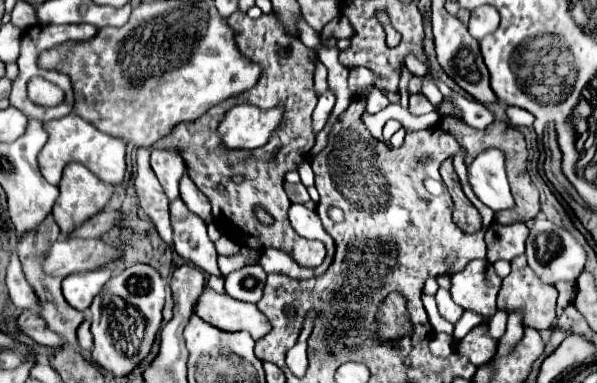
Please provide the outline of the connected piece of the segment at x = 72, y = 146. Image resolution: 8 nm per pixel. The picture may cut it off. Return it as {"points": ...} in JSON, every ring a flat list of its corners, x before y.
{"points":[[69,113,61,119,53,119,47,121,45,127,49,127,49,143,45,143,45,147,41,149,39,155,39,163,41,163,41,173,45,175,45,179,49,183,59,183,63,167,71,161,79,161,85,167,93,169,93,173,103,179,105,183,117,185,123,181,125,177,125,151,127,151,127,143,119,137,107,135,103,131,99,131,93,123,85,121,83,117]]}

